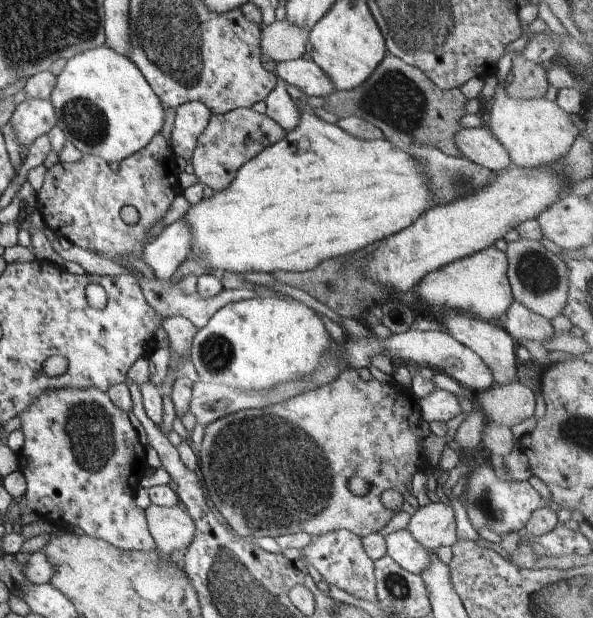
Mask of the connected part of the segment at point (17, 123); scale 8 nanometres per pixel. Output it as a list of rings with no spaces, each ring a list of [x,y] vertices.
[[[26,99],[16,105],[9,121],[19,144],[28,147],[58,122],[50,99]]]

